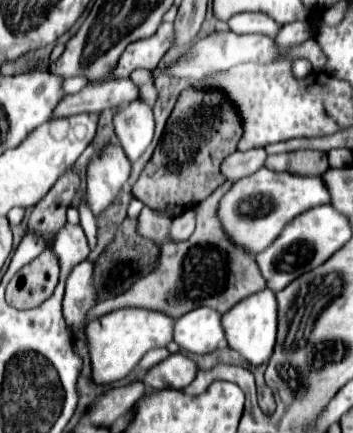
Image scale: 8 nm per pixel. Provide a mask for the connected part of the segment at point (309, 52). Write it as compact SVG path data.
M309 39L307 43L303 43L303 47L293 47L289 53L291 53L293 59L299 59L299 57L309 59L315 71L323 71L325 63L327 63L325 53L321 51L321 47L319 47L319 43L315 39Z

